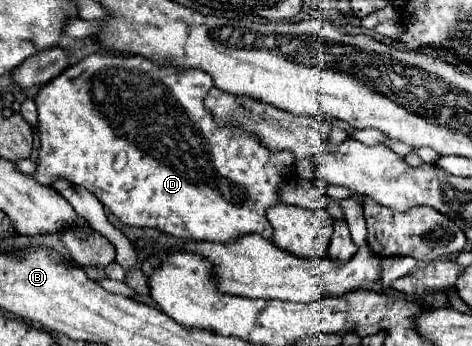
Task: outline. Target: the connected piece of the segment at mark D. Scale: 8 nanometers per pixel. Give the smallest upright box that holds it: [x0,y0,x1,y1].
[33,53,295,241]

